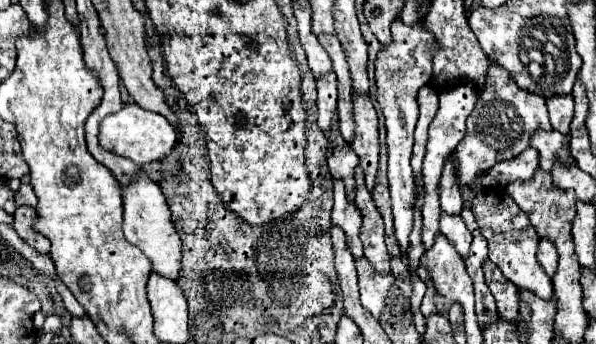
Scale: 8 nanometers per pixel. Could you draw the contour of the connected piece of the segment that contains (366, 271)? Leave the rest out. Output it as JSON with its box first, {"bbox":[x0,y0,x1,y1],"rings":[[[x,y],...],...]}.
{"bbox":[355,258,395,320],"rings":[[[367,258],[355,260],[355,268],[357,268],[357,276],[359,276],[361,304],[379,320],[381,310],[385,306],[385,298],[389,296],[389,290],[395,280],[391,274],[379,274],[375,268],[371,268]]]}

